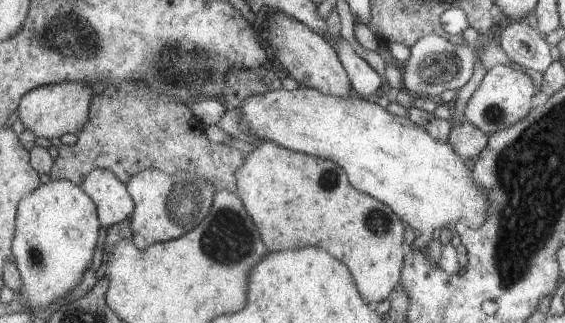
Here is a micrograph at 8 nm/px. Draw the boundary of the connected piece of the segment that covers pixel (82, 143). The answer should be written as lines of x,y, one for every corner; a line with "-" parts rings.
121,81
118,88
109,86
103,93
93,96
88,122
85,122
83,129
76,134
76,137
77,141
73,146
59,146
57,157
52,160
48,173
50,181
62,179
80,186
90,172
99,168
109,170
121,183
126,184
133,174
145,168
158,169
167,173
183,170
194,171
204,177
213,184
216,192
224,189
236,193
235,173
244,165
243,152
223,143
209,142
205,138
203,125
192,114
189,107
164,93
156,93
150,87
147,88
145,83
133,85
129,81

